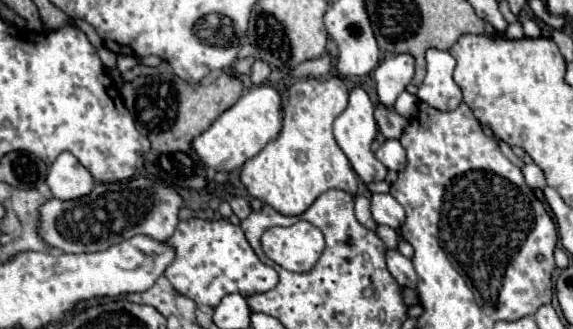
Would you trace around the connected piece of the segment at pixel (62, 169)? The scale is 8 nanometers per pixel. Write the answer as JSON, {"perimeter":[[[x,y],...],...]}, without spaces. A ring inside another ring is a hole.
{"perimeter":[[[68,151],[58,155],[50,165],[46,181],[56,199],[78,199],[90,193],[94,187],[94,177],[90,171]]]}

